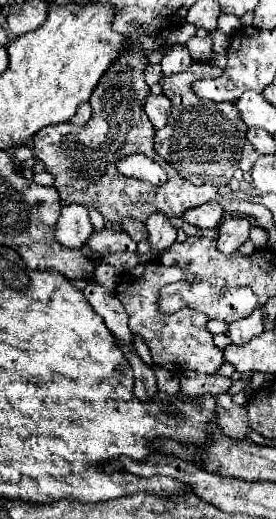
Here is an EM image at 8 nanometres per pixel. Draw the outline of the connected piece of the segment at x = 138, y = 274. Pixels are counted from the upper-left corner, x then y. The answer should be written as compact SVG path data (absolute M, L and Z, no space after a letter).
M147 262L147 264L139 264L137 268L123 272L119 276L115 294L121 300L121 304L125 306L125 312L129 314L129 328L133 334L139 334L145 344L151 350L151 358L157 366L177 374L179 370L195 370L195 372L203 372L203 374L215 374L221 364L225 362L223 358L223 350L219 350L213 344L213 334L207 330L207 314L191 310L191 308L183 308L175 314L163 314L159 312L159 290L167 284L173 284L177 280L193 280L193 274L177 270L177 268L167 268L159 262Z

